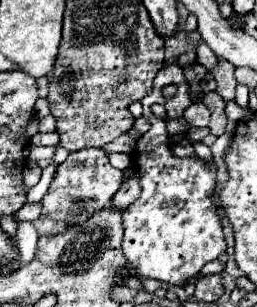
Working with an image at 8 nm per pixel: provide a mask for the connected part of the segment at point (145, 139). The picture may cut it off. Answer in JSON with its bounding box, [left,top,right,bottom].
[123,65,227,285]

